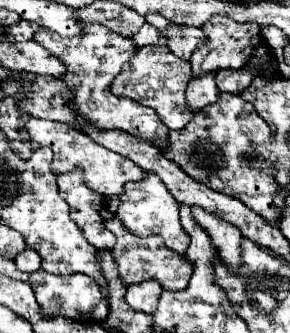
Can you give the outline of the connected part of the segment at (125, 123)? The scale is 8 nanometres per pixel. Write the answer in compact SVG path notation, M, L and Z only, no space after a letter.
M90 23L90 25L84 25L82 33L74 37L60 37L54 31L40 27L38 33L34 33L34 41L46 47L52 55L58 55L58 59L62 59L62 63L66 65L64 83L68 91L72 93L70 107L74 107L78 115L82 115L84 119L90 119L90 123L96 127L130 131L132 135L138 135L140 139L156 147L166 145L168 127L160 123L154 109L142 107L138 101L118 97L110 91L110 83L116 79L122 65L126 65L134 57L136 47L130 43L128 37L122 37L106 27L100 27L98 23Z

